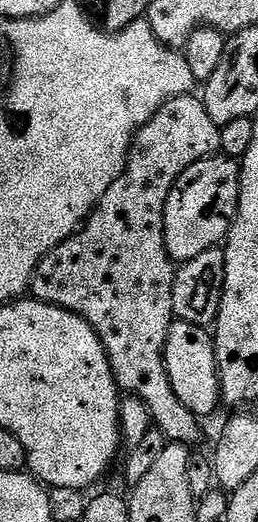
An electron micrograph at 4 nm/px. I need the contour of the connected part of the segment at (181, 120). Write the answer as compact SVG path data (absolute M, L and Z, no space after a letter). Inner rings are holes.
M200 96L176 97L167 103L163 103L163 107L159 107L159 111L155 111L155 115L150 117L141 130L133 136L133 145L129 148L129 158L125 164L123 175L119 175L119 179L115 179L115 183L111 183L111 187L107 187L107 195L103 195L103 199L99 199L99 203L94 207L93 212L89 214L85 224L76 233L72 233L63 243L59 243L59 247L55 247L55 251L48 253L33 273L32 296L36 300L45 301L55 307L63 307L67 311L79 315L92 327L95 335L99 335L99 339L107 351L107 359L111 363L111 371L117 380L117 388L121 390L122 394L143 399L143 403L147 405L147 411L151 411L154 426L159 431L163 431L166 442L169 443L193 443L193 440L201 433L202 422L194 413L187 411L187 407L183 407L183 403L179 403L179 395L175 395L175 391L171 387L171 379L167 379L165 344L167 343L169 328L171 328L175 320L173 315L175 263L169 258L167 243L165 242L165 208L167 207L167 199L171 195L179 175L183 175L183 171L187 171L187 167L214 156L220 148L221 126L213 122L211 115L207 115L207 107Z

